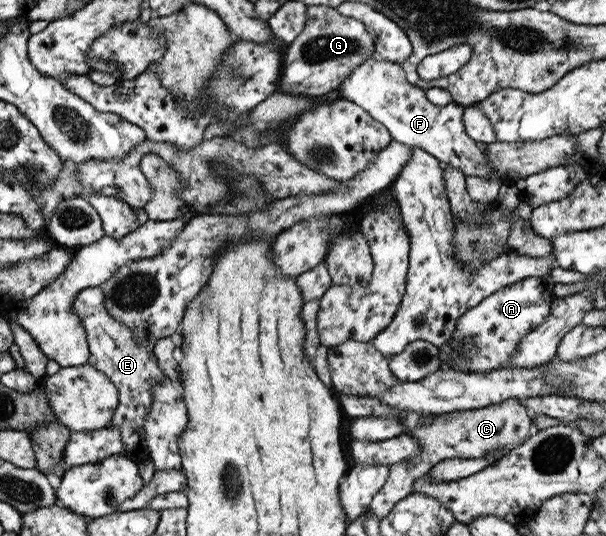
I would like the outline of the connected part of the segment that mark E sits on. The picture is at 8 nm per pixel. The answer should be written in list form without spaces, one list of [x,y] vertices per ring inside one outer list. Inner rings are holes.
[[[100,287],[86,288],[75,297],[73,308],[87,334],[91,363],[101,371],[110,381],[114,382],[118,390],[118,405],[107,427],[121,430],[121,440],[125,445],[124,457],[134,463],[148,461],[149,449],[146,445],[145,421],[150,413],[153,402],[153,387],[163,377],[155,354],[146,346],[134,339],[134,334],[122,323],[118,323],[104,305],[104,294]]]

